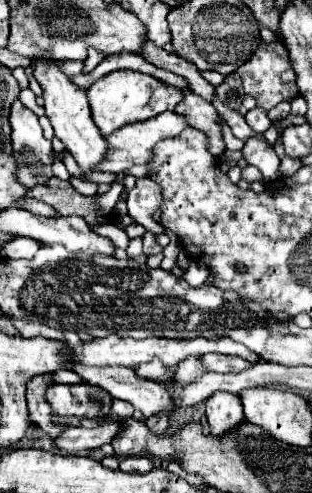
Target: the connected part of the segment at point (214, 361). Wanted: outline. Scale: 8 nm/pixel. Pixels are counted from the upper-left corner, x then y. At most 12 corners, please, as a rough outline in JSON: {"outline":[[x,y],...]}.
{"outline":[[204,354],[210,372],[240,372],[252,366],[238,356]]}

